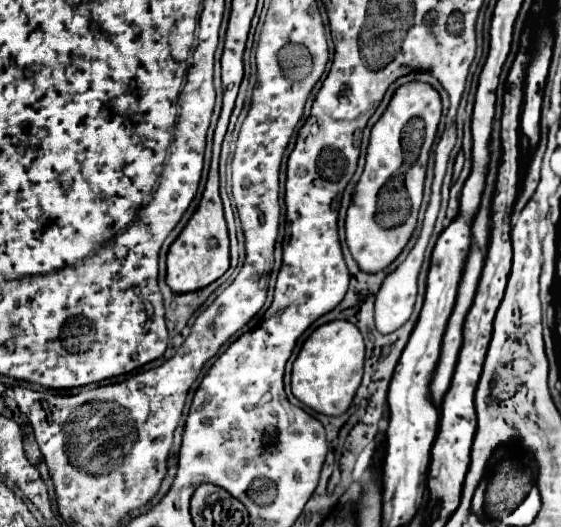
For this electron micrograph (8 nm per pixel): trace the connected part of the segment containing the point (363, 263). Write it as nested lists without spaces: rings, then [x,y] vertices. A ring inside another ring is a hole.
[[[407,83],[407,85],[401,85],[395,91],[387,111],[383,113],[383,117],[371,129],[365,171],[363,171],[363,175],[361,175],[357,187],[355,187],[353,201],[351,201],[351,207],[347,211],[347,225],[345,225],[347,227],[347,247],[353,255],[353,259],[357,261],[357,265],[363,267],[365,273],[379,273],[379,271],[387,269],[399,257],[399,253],[403,251],[403,247],[407,245],[407,241],[411,239],[411,235],[415,231],[417,213],[419,213],[419,207],[421,207],[421,201],[423,201],[427,157],[429,157],[431,145],[435,141],[435,135],[437,135],[439,117],[441,117],[441,97],[439,97],[439,93],[427,83]],[[413,117],[421,117],[425,121],[425,143],[423,143],[419,161],[405,175],[405,185],[407,185],[407,191],[409,191],[409,197],[411,197],[411,217],[407,217],[407,221],[399,227],[385,229],[385,227],[379,227],[375,222],[377,193],[383,187],[383,181],[387,181],[387,177],[391,177],[391,173],[395,173],[395,169],[399,169],[401,163],[403,163],[401,129]]]

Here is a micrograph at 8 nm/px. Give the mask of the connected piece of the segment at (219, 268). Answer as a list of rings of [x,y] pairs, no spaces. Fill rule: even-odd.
[[[195,213],[177,237],[177,241],[169,247],[167,253],[167,285],[175,289],[175,293],[189,293],[195,289],[203,289],[219,279],[229,269],[229,237],[225,219],[219,219],[217,229],[211,235],[203,235],[203,239],[195,239]]]

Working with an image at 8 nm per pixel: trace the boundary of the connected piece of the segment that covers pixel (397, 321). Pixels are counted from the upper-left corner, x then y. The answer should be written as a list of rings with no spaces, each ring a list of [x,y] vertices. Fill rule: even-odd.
[[[403,261],[385,277],[375,297],[375,327],[379,333],[393,333],[411,317],[417,297],[417,275],[411,269],[411,277],[407,277],[407,261]]]

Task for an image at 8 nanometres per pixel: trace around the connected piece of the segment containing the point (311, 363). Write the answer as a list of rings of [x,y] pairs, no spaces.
[[[331,321],[317,327],[301,347],[293,363],[291,391],[293,395],[323,415],[345,413],[355,397],[355,391],[363,377],[365,345],[359,329],[349,321]]]

